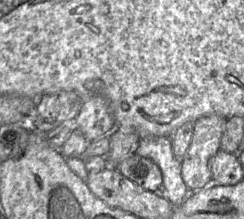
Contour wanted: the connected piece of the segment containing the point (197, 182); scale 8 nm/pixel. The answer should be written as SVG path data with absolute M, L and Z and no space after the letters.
M208 115L194 122L190 146L181 162L181 175L190 192L202 190L212 182L212 163L220 149L227 119Z

